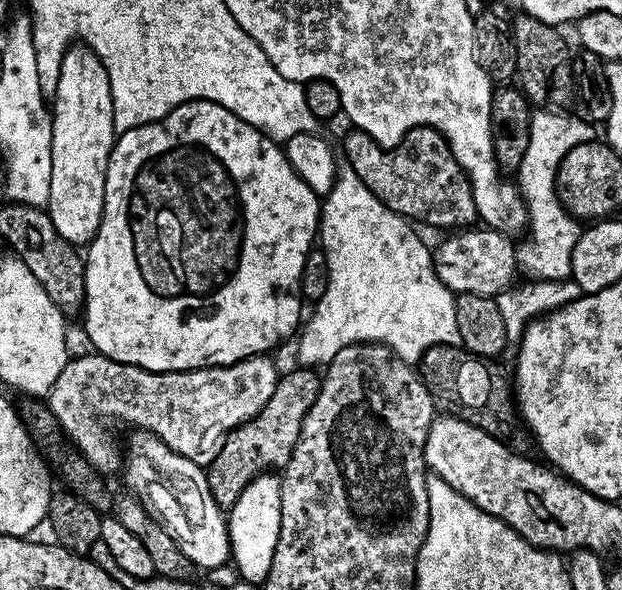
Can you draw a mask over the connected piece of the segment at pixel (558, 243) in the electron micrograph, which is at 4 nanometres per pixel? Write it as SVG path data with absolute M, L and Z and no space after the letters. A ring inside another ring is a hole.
M541 108L531 120L531 136L527 140L527 152L523 152L515 171L515 185L529 213L527 235L533 242L517 246L517 261L520 269L530 270L534 279L565 280L571 275L571 252L579 240L583 226L572 214L563 212L557 199L557 173L559 164L575 144L594 141L594 123L584 122L569 112L558 112L553 108Z

